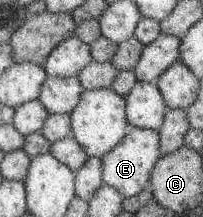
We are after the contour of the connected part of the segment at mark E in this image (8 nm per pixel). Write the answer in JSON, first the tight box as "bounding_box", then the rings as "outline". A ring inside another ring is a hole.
{"bounding_box":[101,127,160,197],"outline":[[[133,127],[122,140],[101,156],[101,180],[103,185],[118,191],[123,197],[131,197],[147,187],[150,170],[160,158],[158,131]]]}

